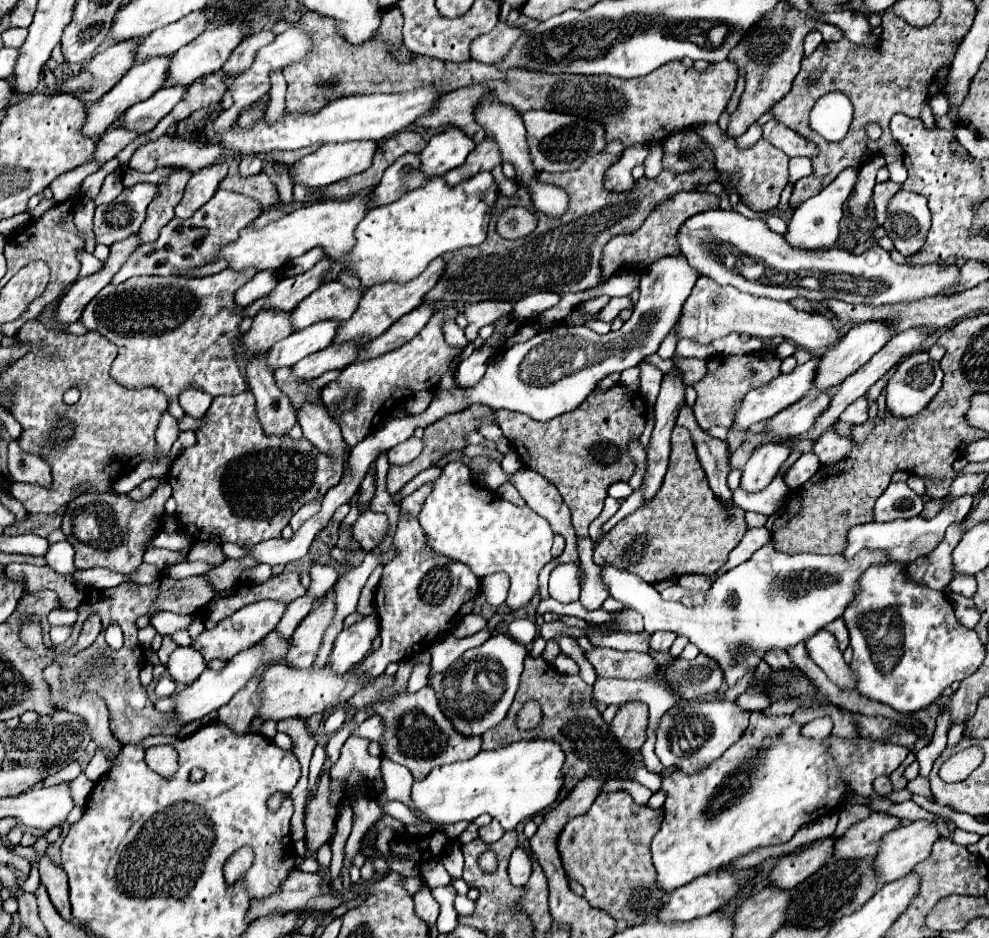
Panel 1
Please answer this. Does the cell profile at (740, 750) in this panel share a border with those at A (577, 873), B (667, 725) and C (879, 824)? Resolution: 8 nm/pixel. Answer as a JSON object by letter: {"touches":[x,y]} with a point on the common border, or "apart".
{"A":{"touches":[651,856]},"B":{"touches":[722,753]},"C":{"touches":[887,813]}}

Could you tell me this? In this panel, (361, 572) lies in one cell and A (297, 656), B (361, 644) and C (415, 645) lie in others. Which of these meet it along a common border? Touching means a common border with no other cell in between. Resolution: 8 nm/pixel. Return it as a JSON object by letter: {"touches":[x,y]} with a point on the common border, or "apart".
{"A":{"touches":[328,627]},"B":{"touches":[332,646]},"C":{"touches":[394,555]}}

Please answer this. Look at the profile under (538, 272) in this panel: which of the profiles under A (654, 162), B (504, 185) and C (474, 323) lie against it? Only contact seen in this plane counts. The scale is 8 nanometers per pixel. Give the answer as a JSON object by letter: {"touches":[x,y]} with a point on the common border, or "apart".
{"A":{"touches":[653,178]},"B":{"touches":[512,195]},"C":{"touches":[489,300]}}

